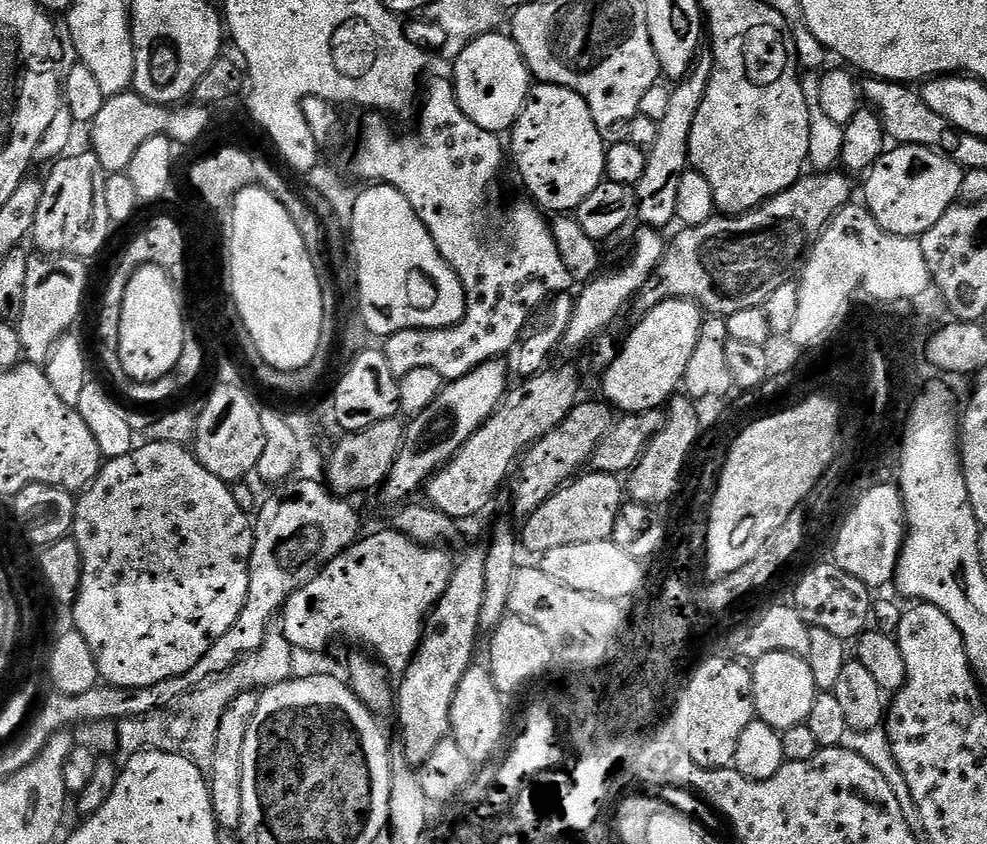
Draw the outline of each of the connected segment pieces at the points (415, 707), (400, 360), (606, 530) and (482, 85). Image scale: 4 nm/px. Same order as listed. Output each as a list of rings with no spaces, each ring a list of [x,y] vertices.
[[[487,547],[472,548],[455,561],[452,577],[442,598],[428,613],[420,645],[412,662],[399,677],[398,691],[394,696],[394,712],[400,715],[399,743],[404,745],[406,758],[413,766],[422,766],[450,736],[450,706],[458,690],[458,682],[473,667],[472,655],[476,652],[476,639],[482,635],[480,619],[482,602],[486,602]]]
[[[480,296],[469,299],[468,311],[464,318],[459,320],[453,328],[408,328],[404,332],[396,332],[383,341],[382,351],[390,371],[397,378],[410,374],[410,370],[429,369],[442,374],[445,382],[461,380],[466,374],[470,374],[478,366],[482,366],[487,360],[503,357],[504,352],[504,324],[500,321],[500,312],[496,304],[488,296]]]
[[[589,471],[588,476],[580,474],[571,482],[559,488],[545,504],[538,506],[531,516],[523,521],[524,536],[522,532],[522,544],[535,554],[543,554],[556,549],[557,546],[570,546],[574,542],[598,542],[599,540],[611,540],[614,522],[618,518],[622,505],[626,500],[626,488],[620,476],[611,476],[605,472]]]
[[[494,31],[470,42],[470,46],[466,46],[466,50],[462,50],[462,54],[456,57],[454,61],[456,69],[450,73],[450,79],[456,85],[456,101],[462,114],[466,114],[466,118],[470,118],[474,126],[482,126],[482,130],[504,134],[515,124],[520,112],[524,109],[524,103],[528,100],[530,73],[511,35],[500,35],[499,31]]]

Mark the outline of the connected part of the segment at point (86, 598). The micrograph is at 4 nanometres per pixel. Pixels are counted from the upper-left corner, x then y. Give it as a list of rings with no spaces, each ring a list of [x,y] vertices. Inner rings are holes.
[[[147,442],[133,447],[130,454],[122,454],[122,458],[107,461],[96,475],[96,481],[79,493],[76,502],[76,517],[70,533],[82,554],[82,578],[80,589],[76,595],[76,603],[71,605],[72,620],[75,631],[86,638],[86,646],[94,654],[94,662],[100,671],[100,680],[119,688],[141,688],[154,686],[154,682],[163,682],[165,678],[174,678],[178,674],[186,674],[234,626],[238,614],[242,614],[242,606],[246,602],[246,590],[250,586],[250,558],[252,557],[252,537],[254,524],[249,513],[238,506],[235,491],[225,481],[210,474],[206,466],[200,464],[195,451],[183,444],[170,442]]]

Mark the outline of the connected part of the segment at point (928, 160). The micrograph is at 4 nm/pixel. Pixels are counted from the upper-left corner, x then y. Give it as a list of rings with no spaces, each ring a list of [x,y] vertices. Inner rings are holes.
[[[902,144],[892,146],[885,151],[882,158],[866,174],[868,180],[864,184],[864,200],[868,212],[886,230],[895,236],[911,236],[919,238],[946,214],[946,210],[953,207],[960,200],[960,187],[965,169],[959,168],[951,158],[945,156],[942,152],[935,152],[932,148],[923,148],[922,146],[910,146]]]

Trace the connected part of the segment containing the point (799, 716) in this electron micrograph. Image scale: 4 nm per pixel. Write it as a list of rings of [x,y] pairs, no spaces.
[[[789,652],[762,654],[762,658],[751,665],[751,669],[752,707],[758,719],[779,733],[790,730],[790,726],[808,723],[818,689],[805,657]]]

